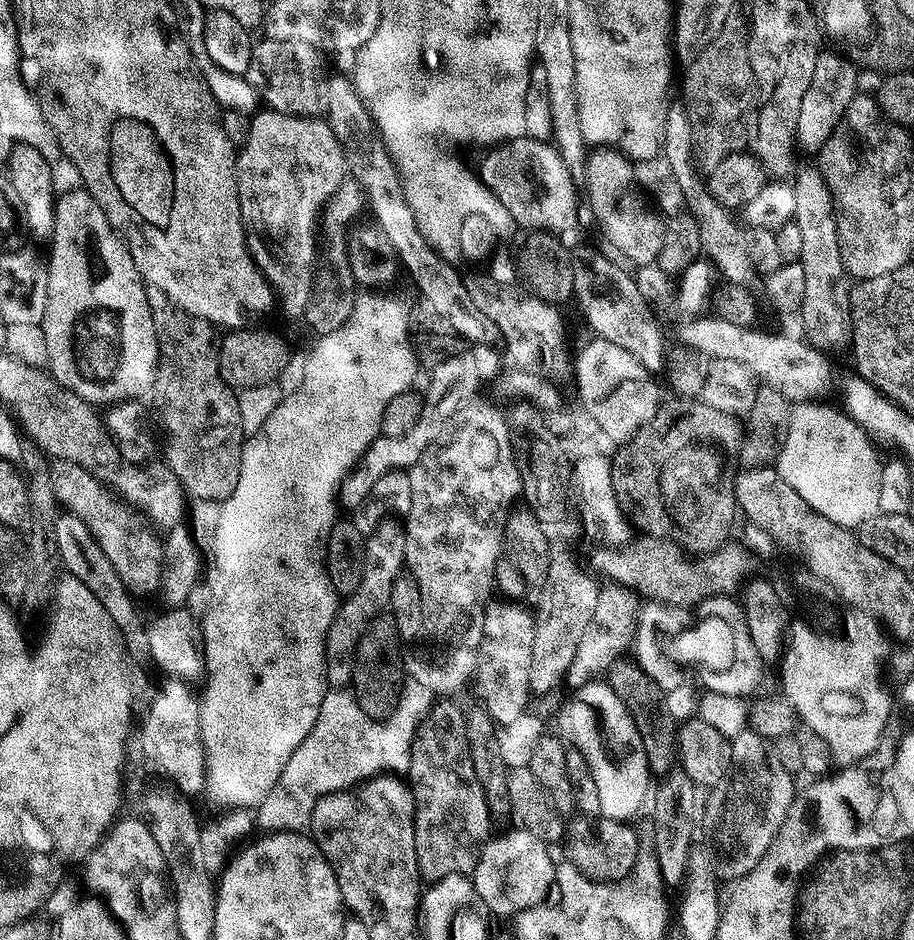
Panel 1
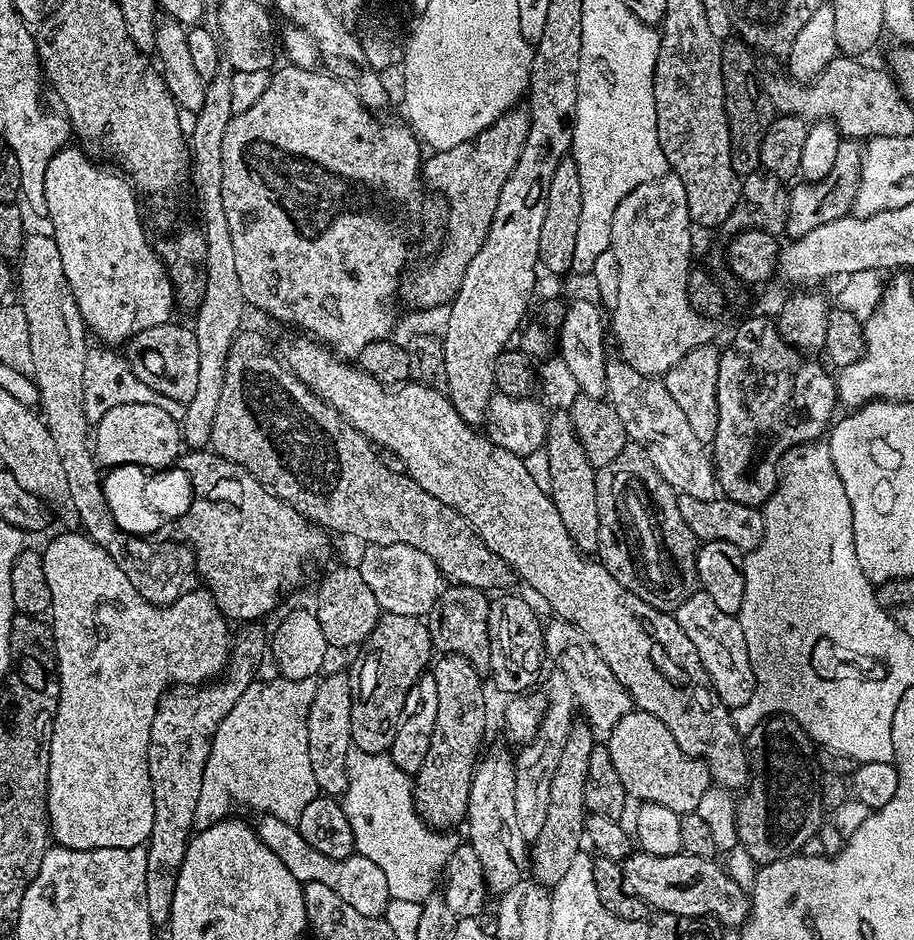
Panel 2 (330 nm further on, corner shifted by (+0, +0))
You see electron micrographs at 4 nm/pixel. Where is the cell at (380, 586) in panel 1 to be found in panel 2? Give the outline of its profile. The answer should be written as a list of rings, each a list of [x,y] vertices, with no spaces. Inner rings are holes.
[[[332,672],[317,683],[314,702],[308,711],[310,766],[314,770],[317,789],[333,798],[343,797],[347,790],[347,756],[354,748],[350,734],[353,695],[353,681],[340,672]]]

